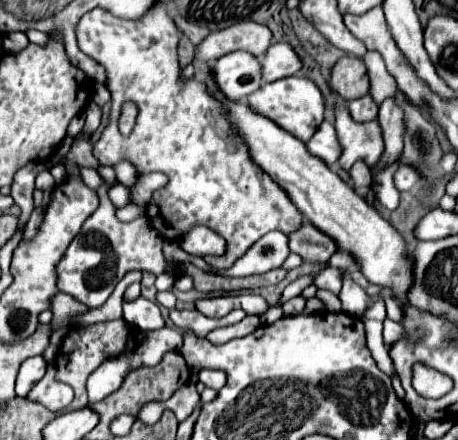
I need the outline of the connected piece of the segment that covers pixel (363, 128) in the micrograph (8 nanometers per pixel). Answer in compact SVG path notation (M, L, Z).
M339 100L335 106L335 130L343 146L343 154L339 158L339 166L343 170L349 172L357 160L363 160L369 168L379 166L385 144L383 130L377 120L355 122L347 110L347 102Z

